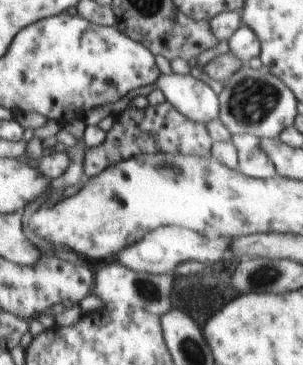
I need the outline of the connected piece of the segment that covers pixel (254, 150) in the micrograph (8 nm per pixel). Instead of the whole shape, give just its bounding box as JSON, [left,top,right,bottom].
[230,134,277,179]

